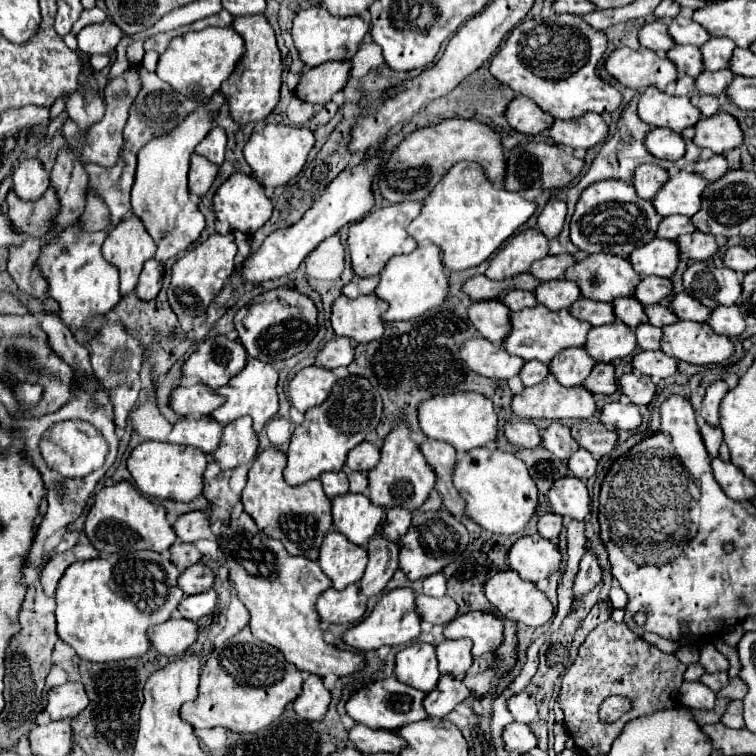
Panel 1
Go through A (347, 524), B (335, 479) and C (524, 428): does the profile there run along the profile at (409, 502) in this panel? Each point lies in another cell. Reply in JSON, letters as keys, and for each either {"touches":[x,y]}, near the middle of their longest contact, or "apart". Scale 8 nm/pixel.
{"A":{"touches":[374,503]},"B":"apart","C":"apart"}

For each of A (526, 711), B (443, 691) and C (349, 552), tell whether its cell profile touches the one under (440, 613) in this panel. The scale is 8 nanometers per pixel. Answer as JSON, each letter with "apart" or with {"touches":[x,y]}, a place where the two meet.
{"A":"apart","B":"apart","C":"apart"}

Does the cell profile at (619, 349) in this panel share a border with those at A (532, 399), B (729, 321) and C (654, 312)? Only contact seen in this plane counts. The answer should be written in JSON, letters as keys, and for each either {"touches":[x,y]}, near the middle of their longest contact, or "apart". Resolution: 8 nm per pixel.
{"A":"apart","B":"apart","C":"apart"}

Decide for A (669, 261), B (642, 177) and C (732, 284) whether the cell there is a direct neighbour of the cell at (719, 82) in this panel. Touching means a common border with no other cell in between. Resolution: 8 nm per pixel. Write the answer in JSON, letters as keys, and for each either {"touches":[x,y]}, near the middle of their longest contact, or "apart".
{"A":"apart","B":"apart","C":"apart"}

